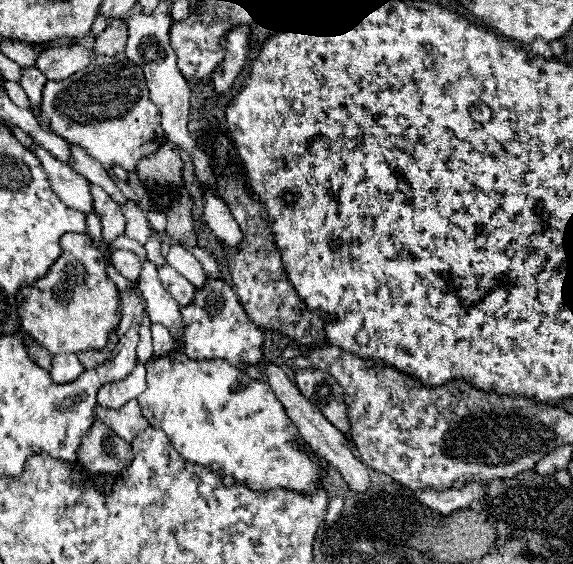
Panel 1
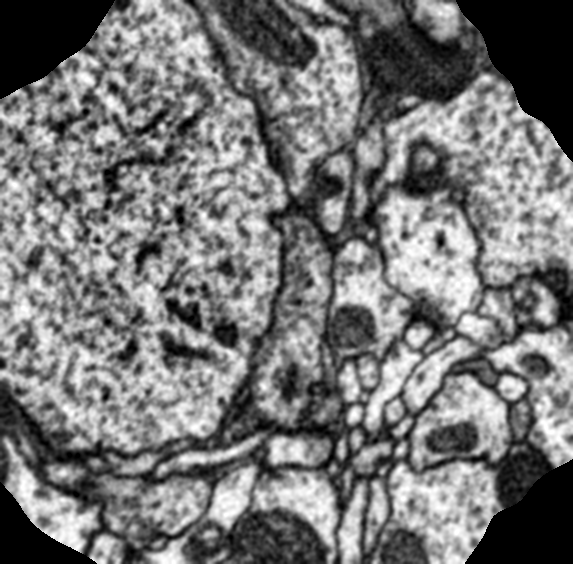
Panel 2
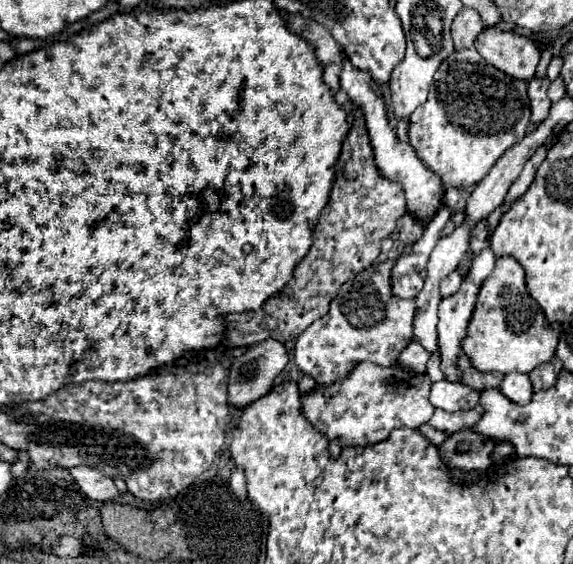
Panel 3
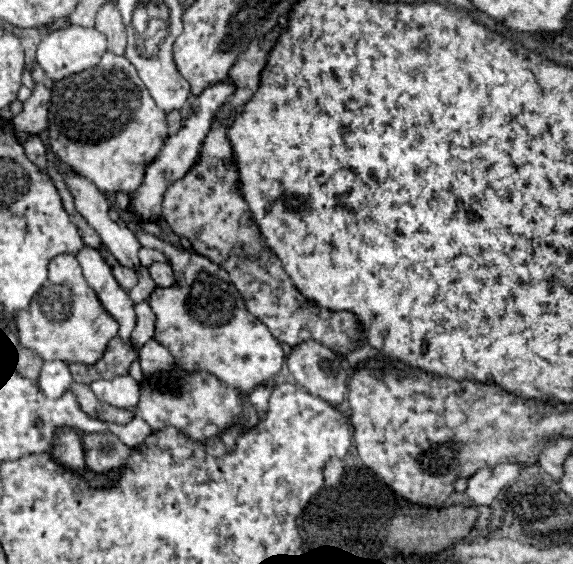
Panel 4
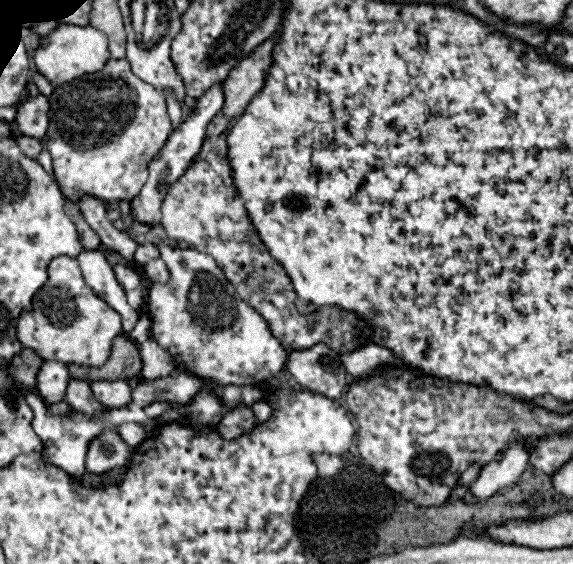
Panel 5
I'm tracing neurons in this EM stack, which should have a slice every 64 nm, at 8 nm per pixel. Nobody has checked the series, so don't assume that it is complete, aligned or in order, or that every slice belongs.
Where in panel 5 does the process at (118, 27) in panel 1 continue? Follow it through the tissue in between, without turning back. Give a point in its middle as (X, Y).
(106, 14)

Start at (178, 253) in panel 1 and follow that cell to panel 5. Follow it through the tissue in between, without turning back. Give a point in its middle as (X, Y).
(146, 252)

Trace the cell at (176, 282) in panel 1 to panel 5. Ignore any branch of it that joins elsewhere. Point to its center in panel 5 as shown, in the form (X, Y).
(157, 271)

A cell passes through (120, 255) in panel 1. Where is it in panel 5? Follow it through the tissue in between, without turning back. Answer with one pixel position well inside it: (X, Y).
(126, 276)

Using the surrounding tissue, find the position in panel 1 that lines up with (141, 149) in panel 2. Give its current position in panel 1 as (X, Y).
(479, 267)

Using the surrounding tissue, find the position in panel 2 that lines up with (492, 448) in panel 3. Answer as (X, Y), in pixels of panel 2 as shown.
(548, 322)

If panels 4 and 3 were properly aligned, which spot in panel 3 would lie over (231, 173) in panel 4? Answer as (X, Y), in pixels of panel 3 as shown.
(341, 177)

